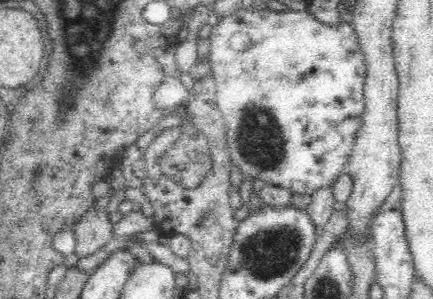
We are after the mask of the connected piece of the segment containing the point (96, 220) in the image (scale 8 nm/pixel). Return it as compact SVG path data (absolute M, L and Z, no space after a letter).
M89 208L73 226L75 250L79 257L95 253L113 237L115 217L106 208Z

